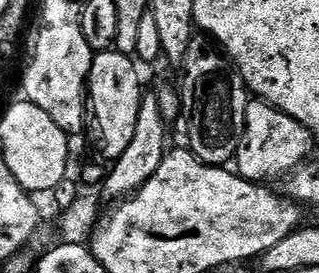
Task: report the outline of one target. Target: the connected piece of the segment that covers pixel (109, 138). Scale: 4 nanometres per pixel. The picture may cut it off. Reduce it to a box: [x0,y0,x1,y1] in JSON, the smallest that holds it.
[86,48,146,160]

